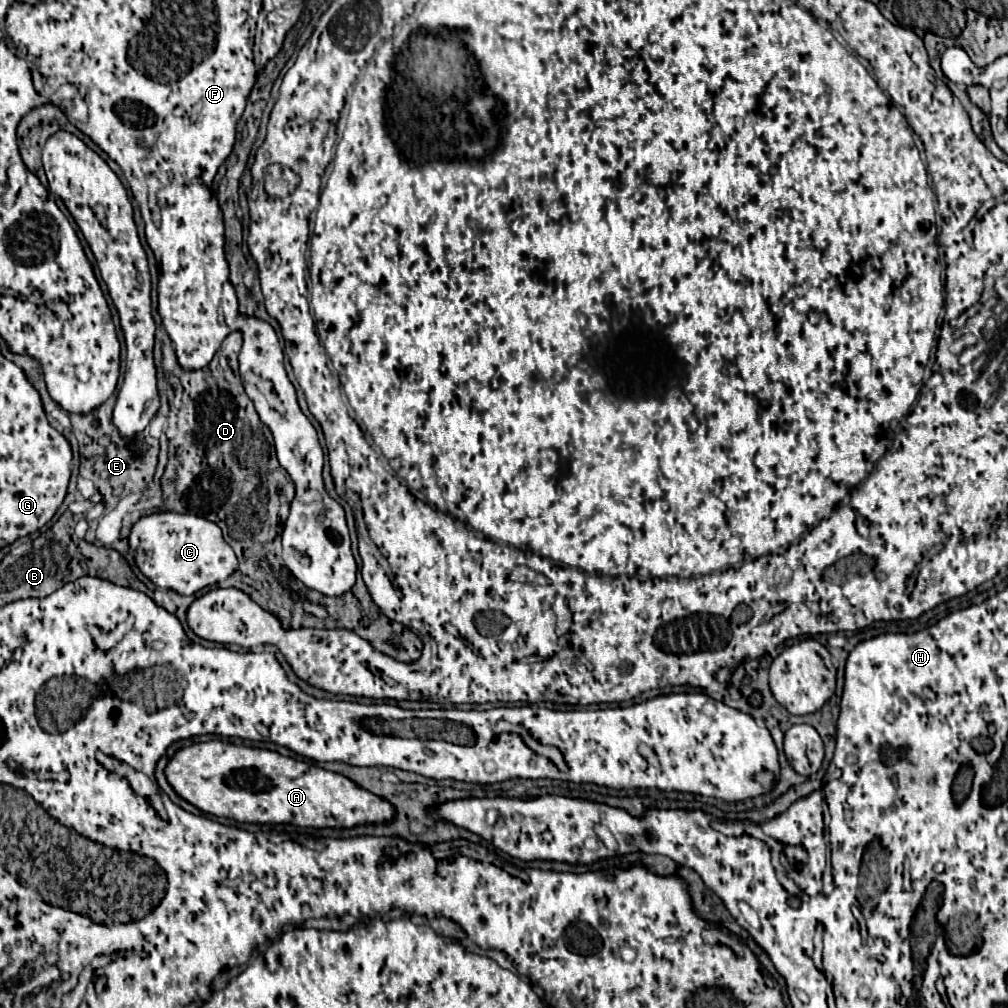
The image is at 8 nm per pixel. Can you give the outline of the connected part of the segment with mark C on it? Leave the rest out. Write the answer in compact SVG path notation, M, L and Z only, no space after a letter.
M157 512L139 518L131 528L129 548L133 550L137 568L153 584L185 596L225 580L237 568L235 552L223 540L221 528L215 522L195 514Z

